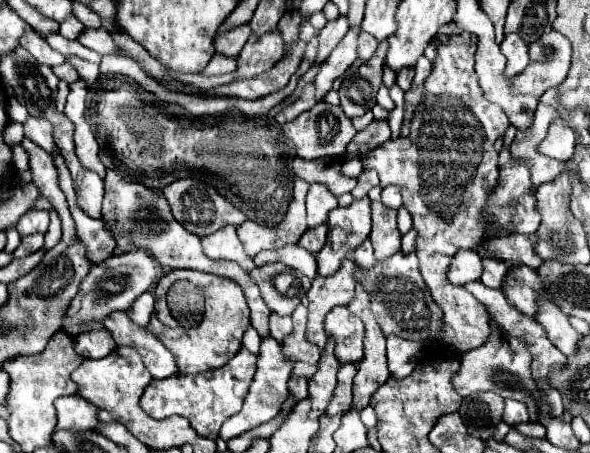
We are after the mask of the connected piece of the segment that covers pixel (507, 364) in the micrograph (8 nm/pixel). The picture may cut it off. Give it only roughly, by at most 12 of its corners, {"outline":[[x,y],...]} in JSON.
{"outline":[[492,316],[488,342],[462,354],[452,384],[548,408],[532,354]]}

